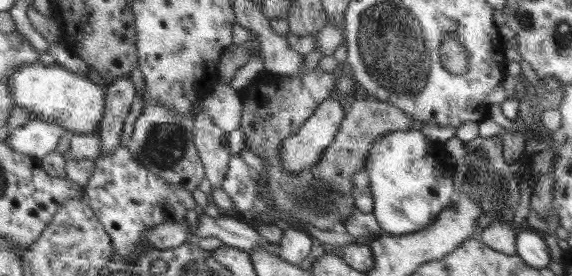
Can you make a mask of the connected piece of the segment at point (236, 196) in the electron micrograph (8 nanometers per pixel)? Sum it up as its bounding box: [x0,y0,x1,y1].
[220,154,257,213]

